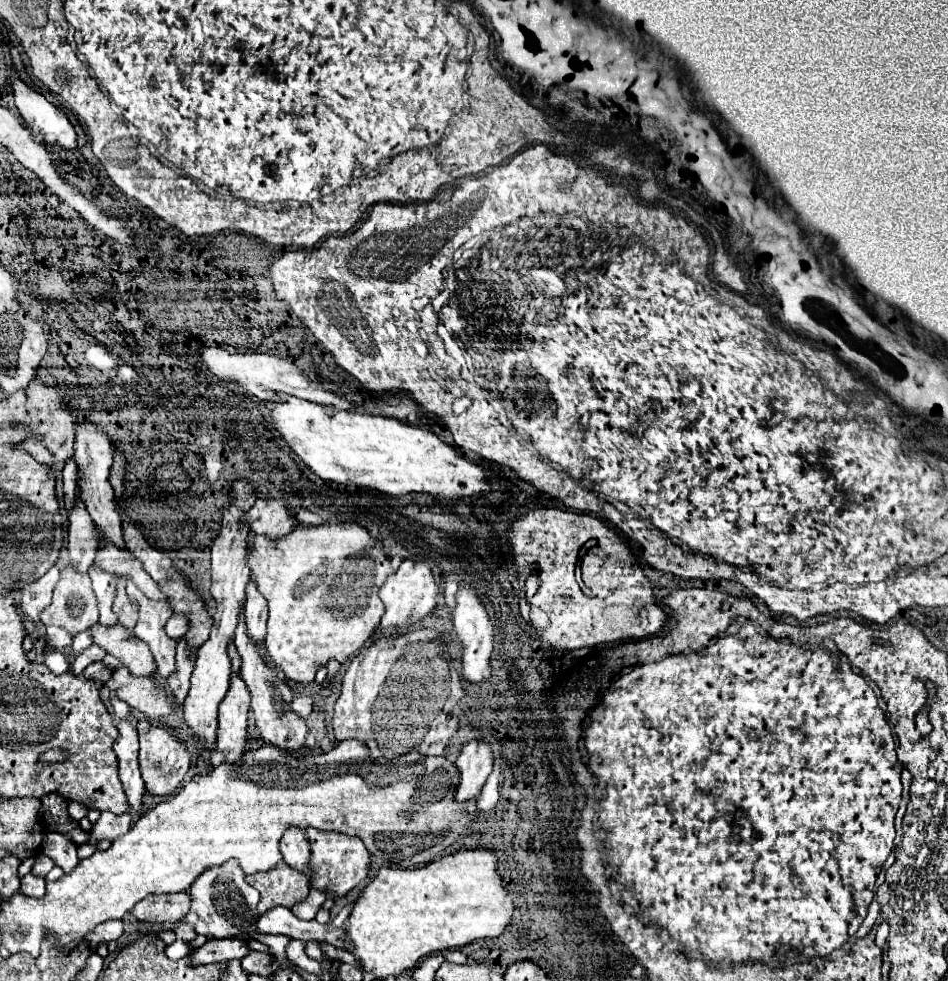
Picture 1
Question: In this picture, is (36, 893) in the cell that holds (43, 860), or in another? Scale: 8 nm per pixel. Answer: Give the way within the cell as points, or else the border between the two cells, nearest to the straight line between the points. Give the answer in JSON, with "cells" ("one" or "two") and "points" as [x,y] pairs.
{"cells":"two","points":[[31,872],[32,874],[34,874],[34,876],[45,878]]}

